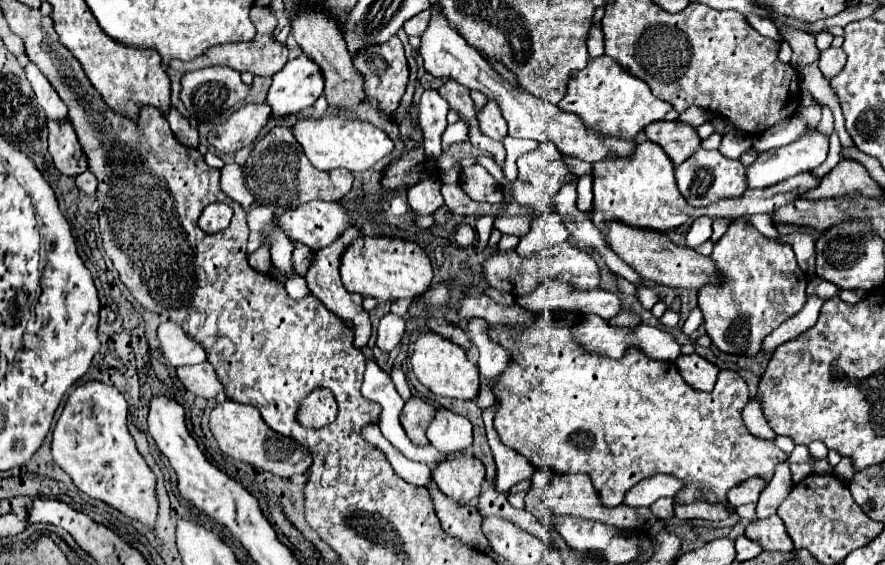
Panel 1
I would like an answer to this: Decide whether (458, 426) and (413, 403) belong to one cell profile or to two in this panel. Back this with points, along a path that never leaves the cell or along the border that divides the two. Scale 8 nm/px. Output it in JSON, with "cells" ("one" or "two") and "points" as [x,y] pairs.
{"cells":"two","points":[[430,444],[429,439],[427,439],[426,432],[429,428],[429,425],[431,424],[431,421],[435,419],[435,415],[438,411],[438,408]]}

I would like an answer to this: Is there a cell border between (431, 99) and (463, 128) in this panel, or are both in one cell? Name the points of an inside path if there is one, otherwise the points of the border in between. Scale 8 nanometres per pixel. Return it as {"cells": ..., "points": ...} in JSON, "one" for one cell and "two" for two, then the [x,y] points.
{"cells":"two","points":[[443,153],[441,137],[443,136],[445,129],[448,127],[448,124]]}

